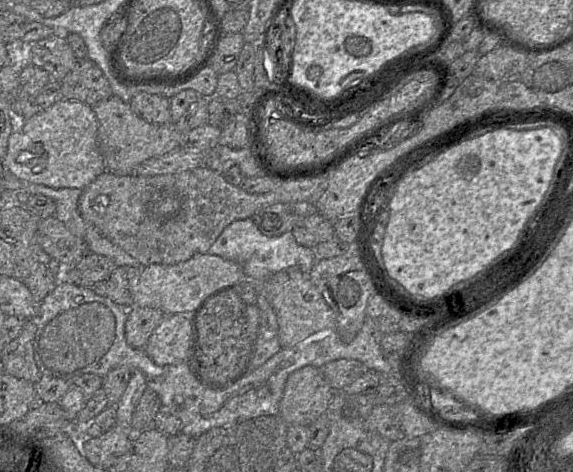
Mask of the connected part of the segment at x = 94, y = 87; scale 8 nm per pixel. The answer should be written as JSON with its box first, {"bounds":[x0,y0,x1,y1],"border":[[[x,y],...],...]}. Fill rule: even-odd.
{"bounds":[60,60,113,107],"border":[[[89,60],[69,72],[60,84],[64,99],[76,100],[91,107],[113,95],[103,72]]]}

